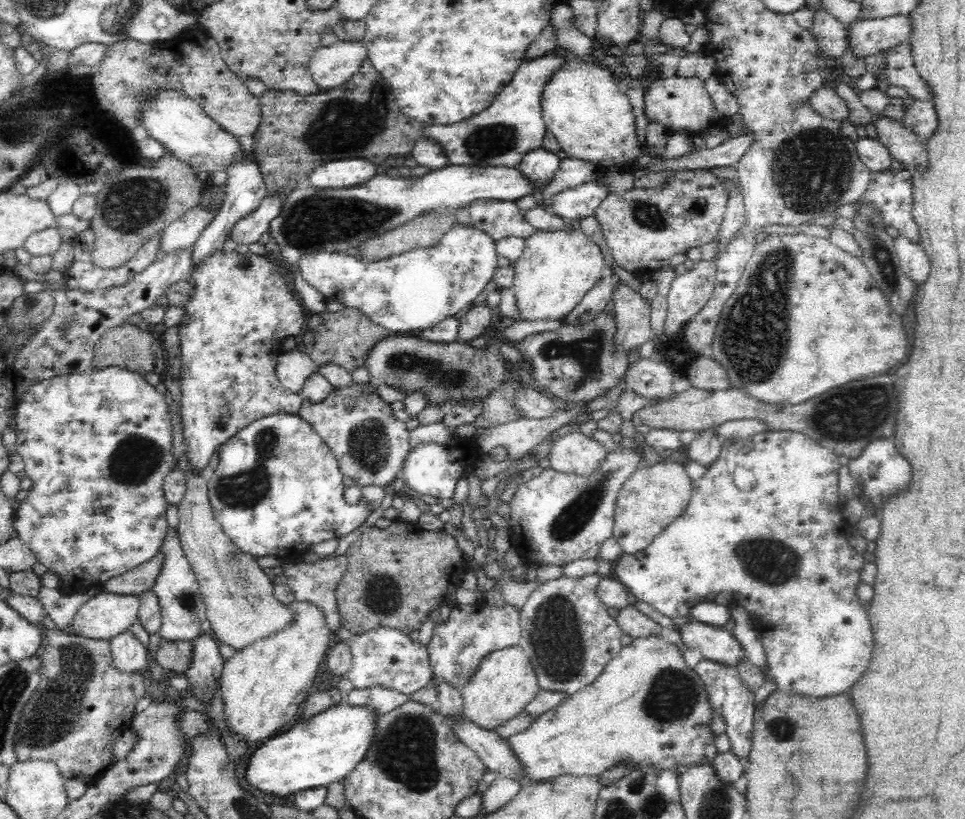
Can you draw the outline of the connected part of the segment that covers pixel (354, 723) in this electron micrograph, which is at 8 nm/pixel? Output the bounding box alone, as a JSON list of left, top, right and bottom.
[248,704,378,794]

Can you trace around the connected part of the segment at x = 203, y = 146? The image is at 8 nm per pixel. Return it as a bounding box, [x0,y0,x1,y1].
[138,88,246,172]

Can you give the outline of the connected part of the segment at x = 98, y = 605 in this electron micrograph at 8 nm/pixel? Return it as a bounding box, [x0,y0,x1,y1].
[68,590,140,642]

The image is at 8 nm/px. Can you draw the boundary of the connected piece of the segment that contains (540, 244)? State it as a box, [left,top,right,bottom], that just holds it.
[514,230,604,322]

